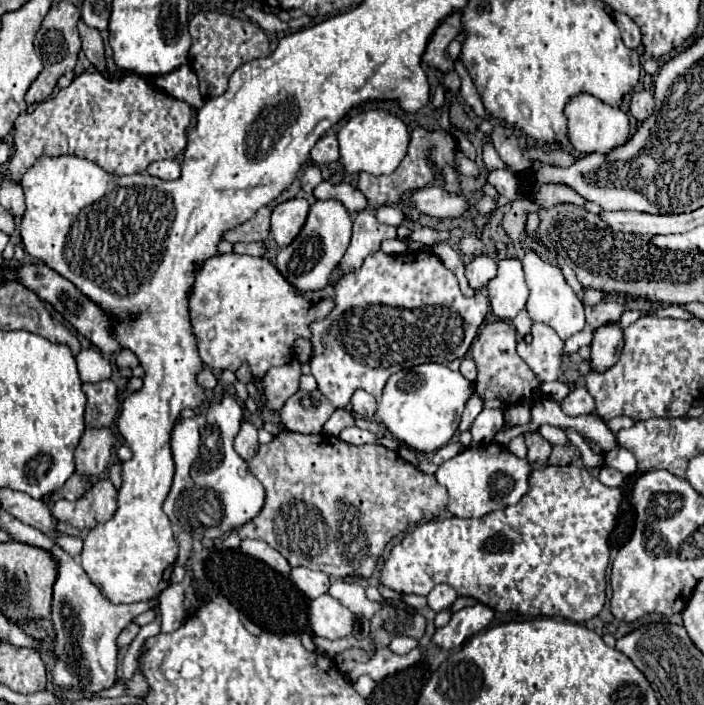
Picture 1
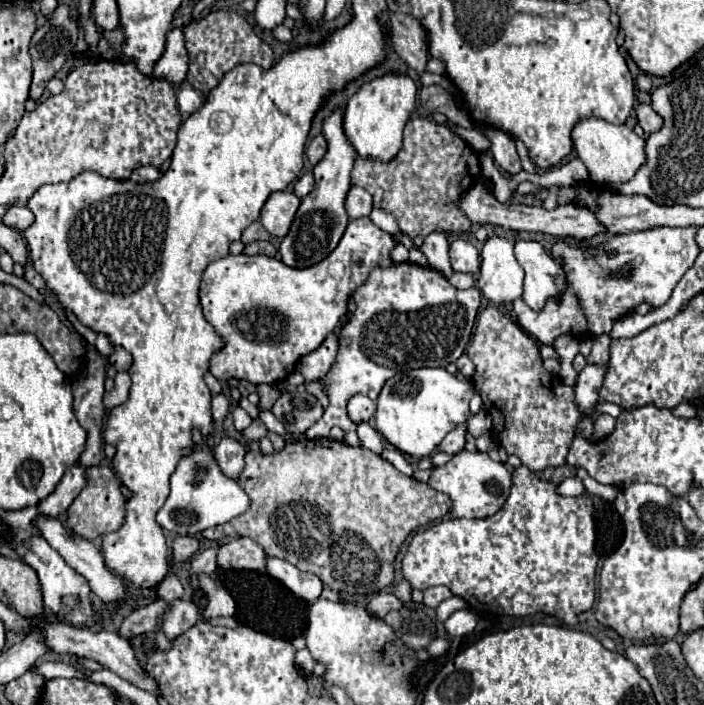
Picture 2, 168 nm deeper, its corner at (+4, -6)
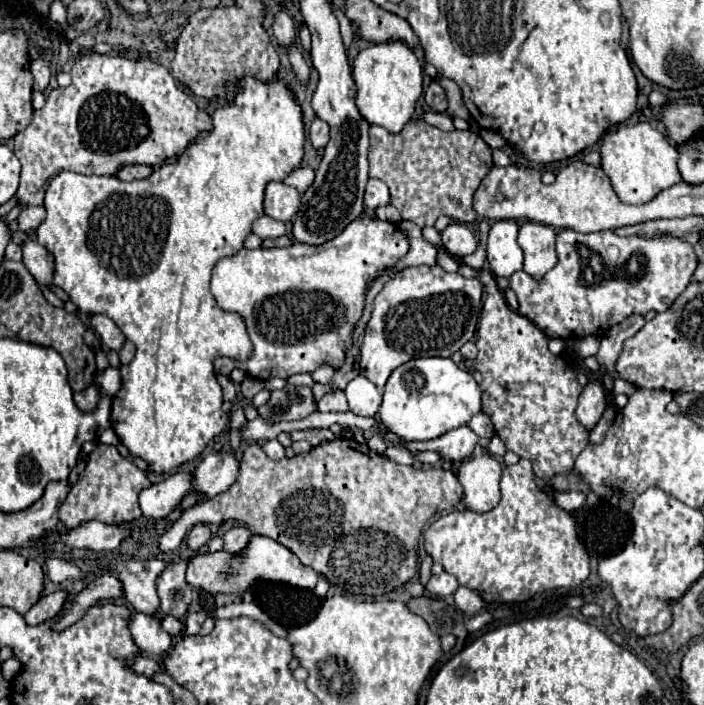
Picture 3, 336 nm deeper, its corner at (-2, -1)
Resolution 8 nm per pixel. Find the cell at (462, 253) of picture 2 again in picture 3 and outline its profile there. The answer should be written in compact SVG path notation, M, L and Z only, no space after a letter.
M450 223L442 231L442 243L458 259L474 253L478 247L476 237L472 235L472 231L464 223Z

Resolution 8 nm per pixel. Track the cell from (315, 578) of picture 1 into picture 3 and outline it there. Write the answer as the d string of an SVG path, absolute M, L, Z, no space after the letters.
M252 535L252 539L248 541L248 547L244 547L244 555L228 555L228 551L224 549L214 551L214 553L200 549L194 555L190 555L186 581L212 595L218 595L218 593L242 595L256 581L274 581L274 583L288 583L300 589L314 589L318 581L318 573L302 565L300 559L282 543L268 539L266 535Z

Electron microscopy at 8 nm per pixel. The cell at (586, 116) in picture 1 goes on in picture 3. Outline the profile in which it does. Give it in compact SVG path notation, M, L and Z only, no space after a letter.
M650 123L622 125L602 139L602 169L612 181L612 187L622 203L628 205L644 205L654 199L660 191L682 181L682 175L676 167L676 159L680 157L676 145L672 145L658 129Z

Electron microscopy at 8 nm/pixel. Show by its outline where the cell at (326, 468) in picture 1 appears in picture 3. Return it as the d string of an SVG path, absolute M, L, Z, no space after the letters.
M334 439L326 445L310 449L306 455L294 455L292 459L270 459L260 445L250 445L244 449L240 459L240 473L234 485L192 509L188 509L168 533L158 539L158 549L162 553L178 549L184 533L196 523L220 523L236 519L248 525L252 533L272 537L274 541L288 547L298 559L312 567L316 573L324 575L330 583L360 595L384 595L404 583L408 583L418 571L418 543L422 527L438 511L452 509L462 499L462 487L456 475L444 467L412 469L408 465L398 465L376 451L356 443L354 439Z

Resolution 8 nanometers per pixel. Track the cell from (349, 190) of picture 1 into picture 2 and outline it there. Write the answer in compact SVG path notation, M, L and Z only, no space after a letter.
M352 186L348 196L346 196L346 212L350 218L360 218L368 216L372 210L372 196L358 186Z

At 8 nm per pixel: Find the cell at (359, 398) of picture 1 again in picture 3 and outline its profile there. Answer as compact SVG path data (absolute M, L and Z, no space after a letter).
M356 375L348 383L344 393L348 397L350 411L356 415L362 415L362 417L374 417L382 403L382 395L364 375Z

